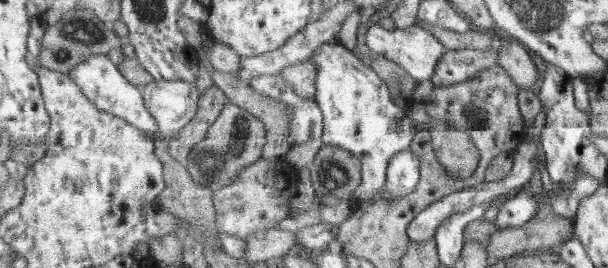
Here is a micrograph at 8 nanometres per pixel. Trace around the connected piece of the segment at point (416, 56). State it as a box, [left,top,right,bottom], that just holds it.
[365,25,448,83]

